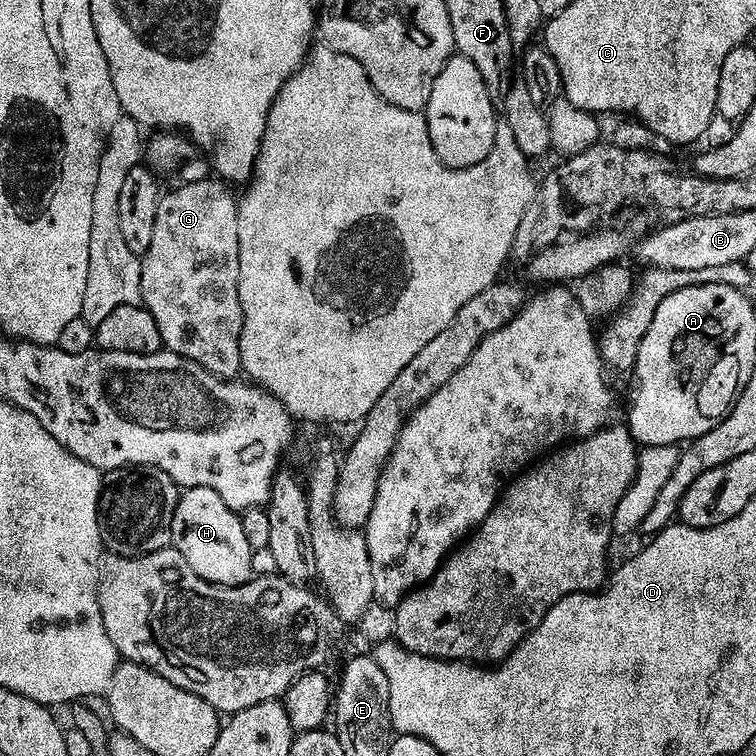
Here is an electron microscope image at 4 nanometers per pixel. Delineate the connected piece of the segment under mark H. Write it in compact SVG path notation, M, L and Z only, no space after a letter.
M189 488L181 495L178 510L174 514L172 547L180 551L182 558L186 558L186 562L190 562L190 570L194 570L198 578L211 584L237 588L253 579L253 550L250 542L246 542L246 534L242 531L240 516L233 508L226 506L226 502L222 502L222 498L218 498L218 494L209 488Z

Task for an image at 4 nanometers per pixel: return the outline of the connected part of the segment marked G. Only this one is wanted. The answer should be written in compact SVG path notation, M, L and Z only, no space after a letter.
M216 178L194 182L193 184L181 183L179 187L174 189L173 192L165 191L160 197L158 222L154 222L154 243L150 245L150 250L142 258L143 307L148 309L148 312L154 318L154 322L158 322L158 330L162 334L164 348L167 351L178 354L187 360L198 362L198 366L210 370L210 374L214 374L222 380L231 380L239 377L242 372L240 366L242 362L240 339L244 329L244 311L240 301L240 251L238 250L238 214L240 213L240 206L238 196L232 193L235 191L227 183Z

